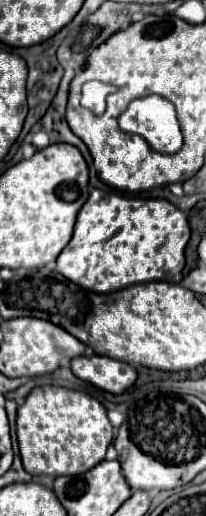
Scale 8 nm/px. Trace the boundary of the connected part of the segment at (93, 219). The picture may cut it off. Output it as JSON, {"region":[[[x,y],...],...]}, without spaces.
{"region":[[[95,189],[77,215],[71,241],[57,257],[57,271],[95,293],[111,293],[147,281],[181,283],[187,241],[187,215],[173,203],[165,199],[131,199]]]}

